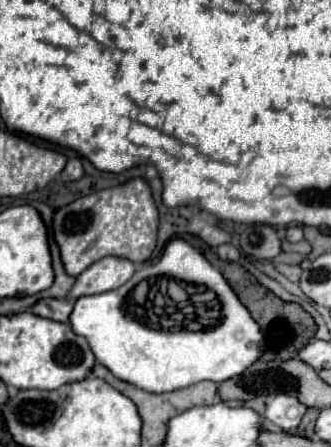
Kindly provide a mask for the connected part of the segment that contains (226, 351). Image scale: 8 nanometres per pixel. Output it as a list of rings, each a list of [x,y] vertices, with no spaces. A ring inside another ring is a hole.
[[[182,238],[170,240],[162,254],[162,260],[138,270],[124,286],[110,292],[78,298],[70,316],[70,324],[76,334],[88,340],[96,360],[104,364],[116,378],[154,394],[182,390],[202,380],[220,384],[224,380],[230,380],[232,376],[240,376],[266,352],[266,332],[242,306],[224,276]],[[152,276],[170,276],[174,280],[200,284],[214,290],[218,300],[222,300],[222,322],[214,330],[200,332],[164,332],[152,330],[146,324],[138,322],[130,312],[124,310],[124,298],[136,288],[138,282]]]

